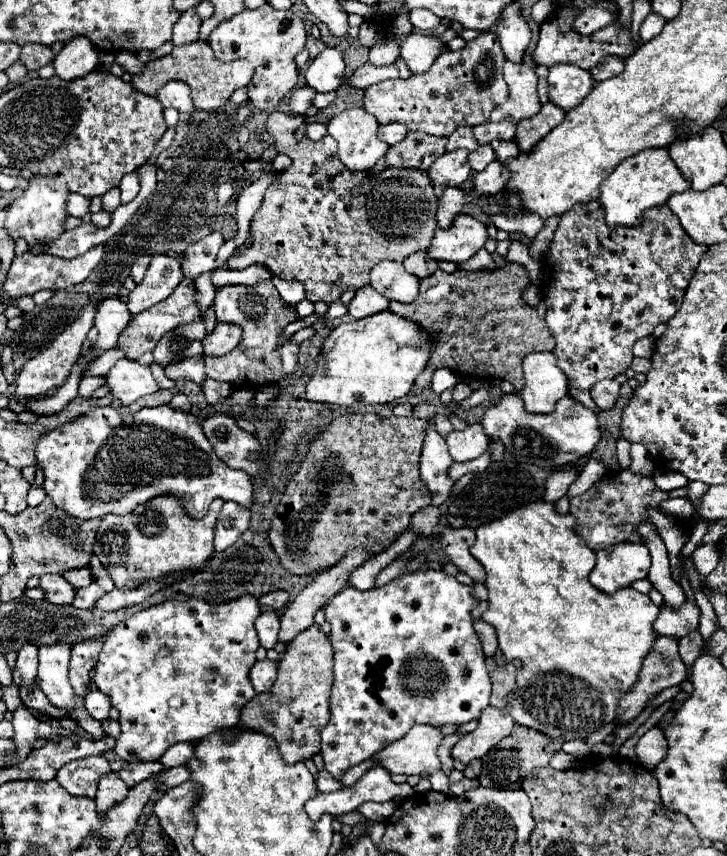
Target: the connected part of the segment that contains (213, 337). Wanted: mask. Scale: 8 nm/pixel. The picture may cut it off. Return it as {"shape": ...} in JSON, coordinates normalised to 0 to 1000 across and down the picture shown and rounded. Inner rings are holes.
{"shape":[[[301,376],[290,390],[279,395],[282,416],[307,416],[318,411],[331,397],[331,383],[323,379]]]}

